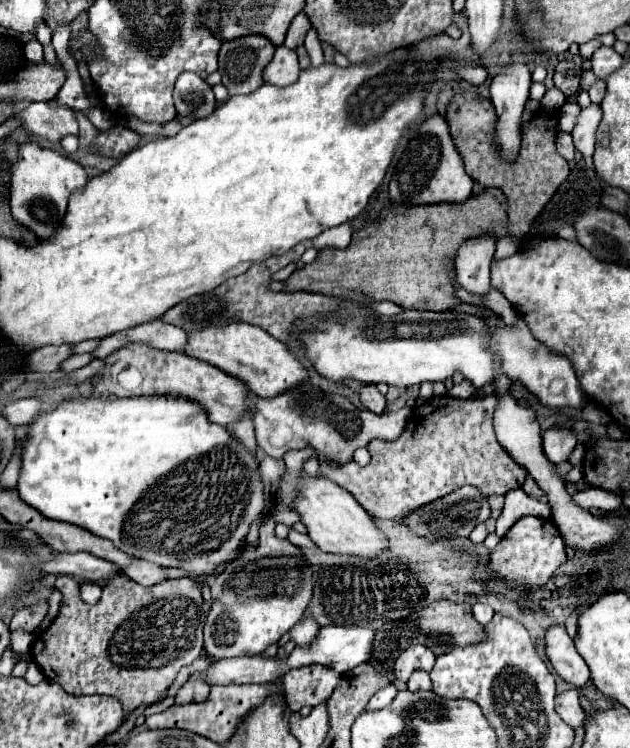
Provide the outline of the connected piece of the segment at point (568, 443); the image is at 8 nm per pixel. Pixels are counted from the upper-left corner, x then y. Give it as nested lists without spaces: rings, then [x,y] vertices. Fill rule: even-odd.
[[[551,427],[543,433],[543,453],[553,465],[559,465],[569,459],[577,443],[577,437],[573,431]]]

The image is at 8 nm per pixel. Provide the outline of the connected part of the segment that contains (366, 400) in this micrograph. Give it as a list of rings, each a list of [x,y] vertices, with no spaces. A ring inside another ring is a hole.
[[[365,385],[365,387],[359,391],[359,395],[361,395],[361,403],[363,403],[369,411],[373,411],[373,413],[383,413],[383,409],[385,409],[385,397],[377,391],[375,385]]]

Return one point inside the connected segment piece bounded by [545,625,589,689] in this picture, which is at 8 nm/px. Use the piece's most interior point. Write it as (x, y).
(561, 651)

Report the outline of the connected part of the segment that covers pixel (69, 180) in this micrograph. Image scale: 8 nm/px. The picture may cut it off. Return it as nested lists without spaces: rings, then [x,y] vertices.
[[[23,143],[19,159],[11,167],[11,213],[19,225],[31,229],[41,241],[45,241],[61,227],[69,195],[77,189],[83,189],[85,183],[87,173],[73,159],[39,147],[37,143]]]

